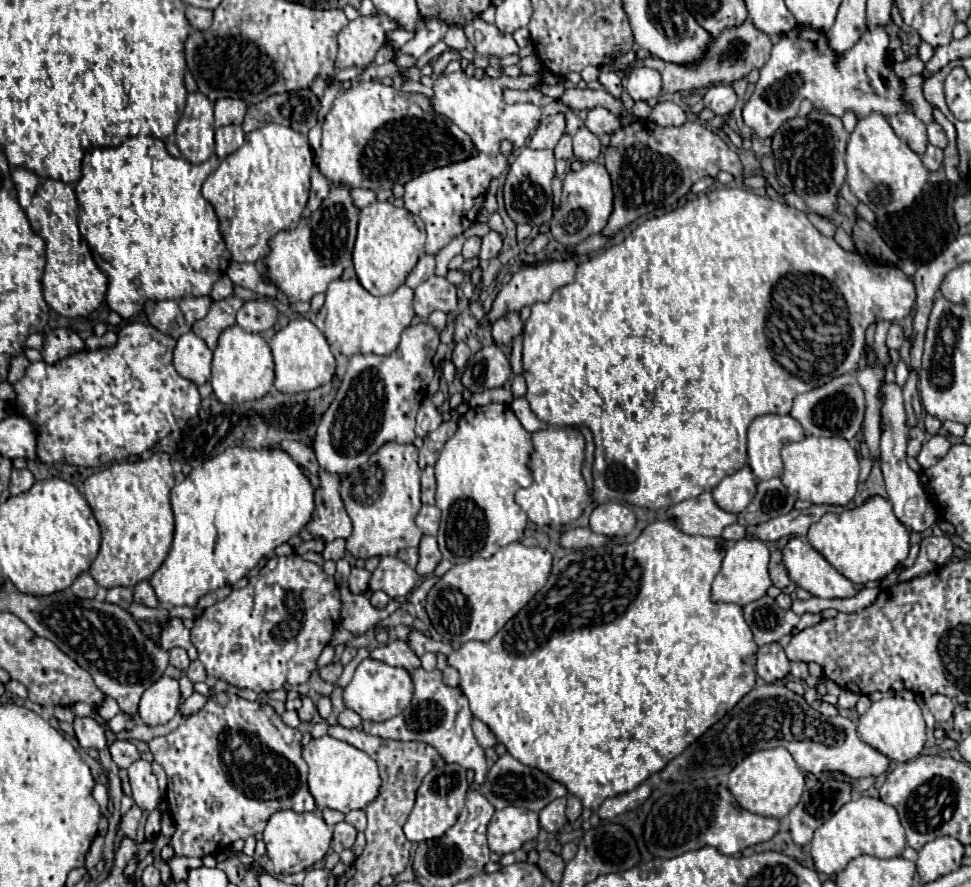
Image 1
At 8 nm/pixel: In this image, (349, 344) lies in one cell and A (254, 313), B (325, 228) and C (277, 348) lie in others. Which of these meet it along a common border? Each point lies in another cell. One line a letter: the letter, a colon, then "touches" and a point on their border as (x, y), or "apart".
A: apart
B: touches (330, 282)
C: touches (323, 334)

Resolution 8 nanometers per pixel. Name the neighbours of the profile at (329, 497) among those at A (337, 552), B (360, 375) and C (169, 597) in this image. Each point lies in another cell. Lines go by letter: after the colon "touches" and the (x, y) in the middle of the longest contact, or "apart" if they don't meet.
A: touches (334, 539)
B: touches (331, 472)
C: touches (312, 512)

